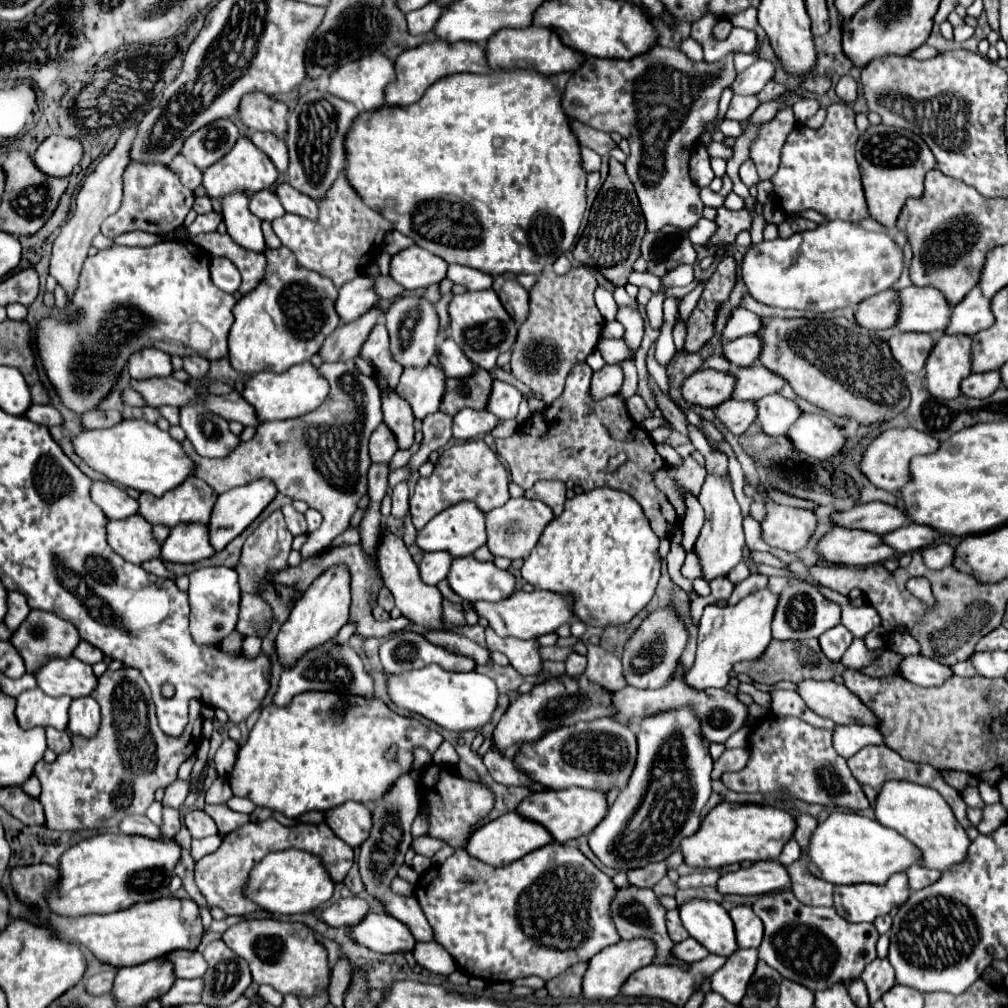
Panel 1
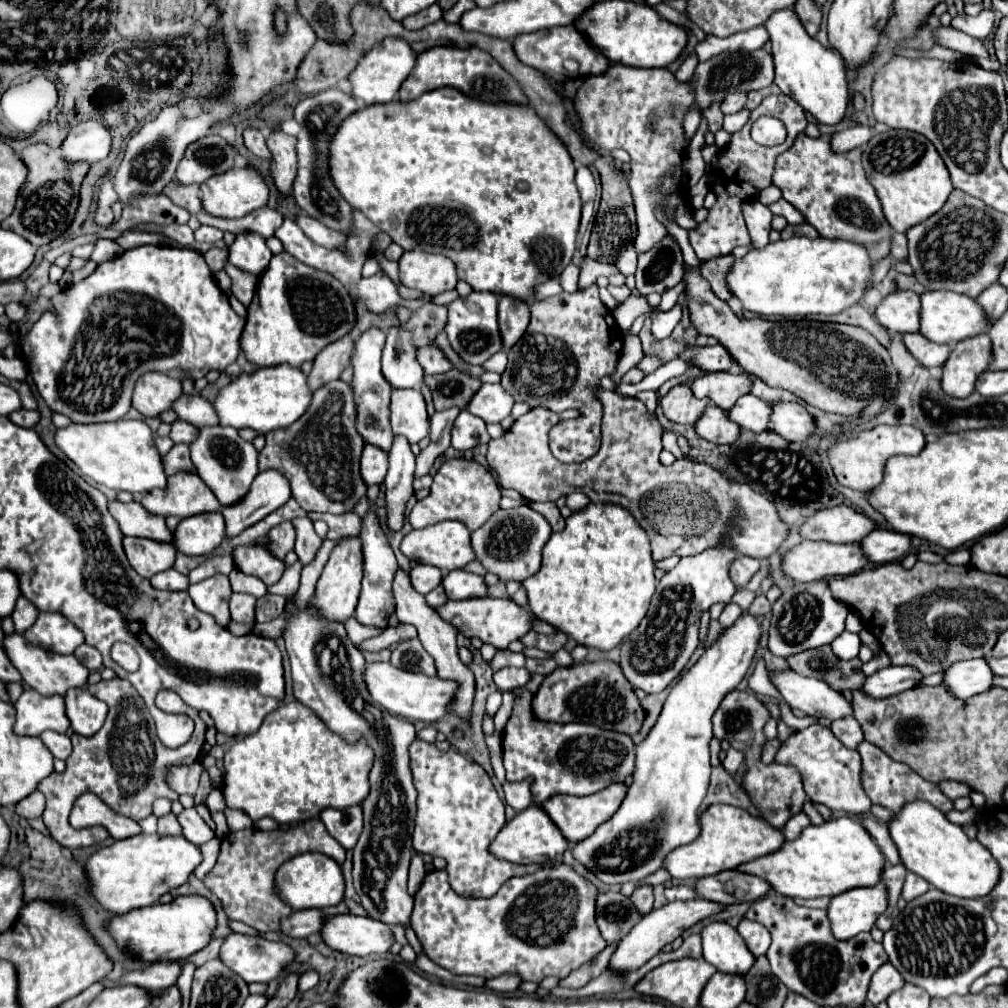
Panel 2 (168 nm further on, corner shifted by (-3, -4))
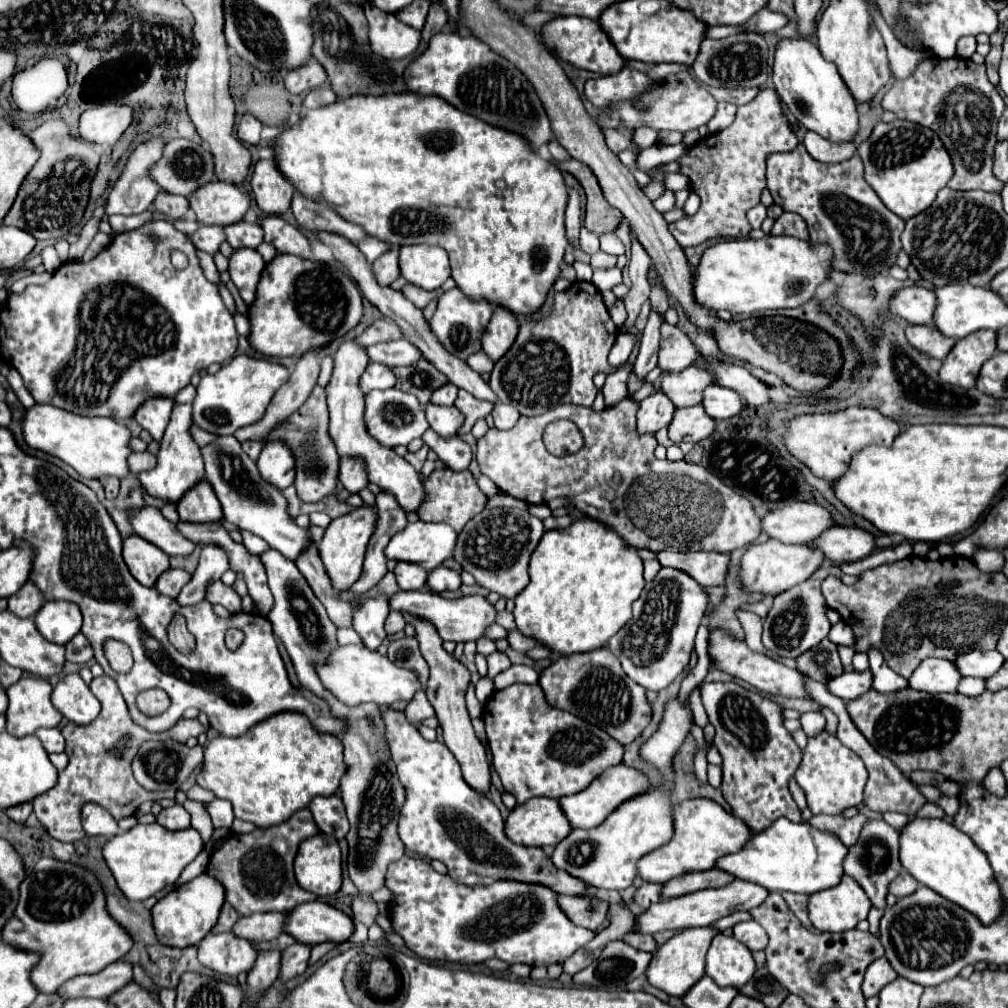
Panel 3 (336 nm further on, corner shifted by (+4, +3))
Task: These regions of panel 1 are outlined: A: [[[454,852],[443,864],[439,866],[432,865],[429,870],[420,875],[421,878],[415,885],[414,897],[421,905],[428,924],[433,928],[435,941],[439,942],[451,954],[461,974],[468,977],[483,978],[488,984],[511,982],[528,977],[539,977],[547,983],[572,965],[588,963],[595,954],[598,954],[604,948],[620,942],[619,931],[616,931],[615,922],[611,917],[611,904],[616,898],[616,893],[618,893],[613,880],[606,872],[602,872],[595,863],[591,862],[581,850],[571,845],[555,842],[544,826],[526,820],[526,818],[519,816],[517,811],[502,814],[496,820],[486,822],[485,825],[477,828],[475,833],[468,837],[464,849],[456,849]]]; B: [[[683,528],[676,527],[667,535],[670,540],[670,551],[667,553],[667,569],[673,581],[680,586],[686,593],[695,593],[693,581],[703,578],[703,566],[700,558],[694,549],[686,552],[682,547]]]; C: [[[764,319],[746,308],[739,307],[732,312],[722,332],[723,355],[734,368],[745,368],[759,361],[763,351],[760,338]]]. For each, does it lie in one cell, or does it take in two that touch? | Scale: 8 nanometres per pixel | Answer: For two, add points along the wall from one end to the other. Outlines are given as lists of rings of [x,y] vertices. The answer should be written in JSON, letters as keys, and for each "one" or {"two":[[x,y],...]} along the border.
{"A":{"two":[[554,841],[499,866],[483,863],[463,849]]},"B":{"two":[[686,552],[679,572],[683,577],[692,581]]},"C":{"two":[[759,335],[741,335],[725,342]]}}

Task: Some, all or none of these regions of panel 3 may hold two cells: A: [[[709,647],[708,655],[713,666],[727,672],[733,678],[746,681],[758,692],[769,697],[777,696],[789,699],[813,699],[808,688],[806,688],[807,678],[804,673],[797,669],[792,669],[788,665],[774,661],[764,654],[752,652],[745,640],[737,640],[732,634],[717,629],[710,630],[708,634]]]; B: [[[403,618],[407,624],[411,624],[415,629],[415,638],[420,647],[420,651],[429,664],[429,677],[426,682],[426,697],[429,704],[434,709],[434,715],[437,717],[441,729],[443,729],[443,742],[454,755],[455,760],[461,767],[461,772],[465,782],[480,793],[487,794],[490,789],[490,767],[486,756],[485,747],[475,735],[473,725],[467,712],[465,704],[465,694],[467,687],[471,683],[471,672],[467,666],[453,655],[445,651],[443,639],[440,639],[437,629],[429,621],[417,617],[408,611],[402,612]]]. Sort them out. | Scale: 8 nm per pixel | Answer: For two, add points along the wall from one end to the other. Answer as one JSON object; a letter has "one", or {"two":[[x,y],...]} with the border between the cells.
{"A":"one","B":"one"}

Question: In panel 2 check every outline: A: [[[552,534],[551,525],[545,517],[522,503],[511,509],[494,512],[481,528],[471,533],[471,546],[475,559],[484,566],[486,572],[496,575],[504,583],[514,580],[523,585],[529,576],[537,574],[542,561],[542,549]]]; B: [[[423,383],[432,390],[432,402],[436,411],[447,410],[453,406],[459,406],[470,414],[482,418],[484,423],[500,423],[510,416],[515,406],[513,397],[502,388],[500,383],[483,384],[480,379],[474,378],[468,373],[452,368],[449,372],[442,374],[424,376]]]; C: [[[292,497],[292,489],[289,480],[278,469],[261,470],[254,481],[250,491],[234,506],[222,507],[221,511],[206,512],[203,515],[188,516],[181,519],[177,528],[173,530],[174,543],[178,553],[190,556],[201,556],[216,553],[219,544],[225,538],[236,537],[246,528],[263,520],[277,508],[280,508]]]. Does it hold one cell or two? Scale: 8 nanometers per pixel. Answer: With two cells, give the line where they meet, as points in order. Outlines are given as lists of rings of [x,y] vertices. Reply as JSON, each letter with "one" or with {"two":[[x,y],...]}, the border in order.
{"A":"one","B":{"two":[[482,383],[466,403],[465,408]]},"C":{"two":[[221,510],[225,524],[227,537]]}}

